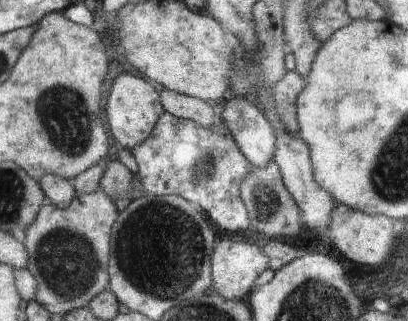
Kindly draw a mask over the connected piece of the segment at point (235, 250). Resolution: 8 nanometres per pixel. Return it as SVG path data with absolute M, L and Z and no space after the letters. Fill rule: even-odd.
M222 239L217 244L216 252L213 255L213 290L225 300L239 300L243 298L259 274L268 269L269 258L263 254L262 248L257 244L250 244L247 241Z

